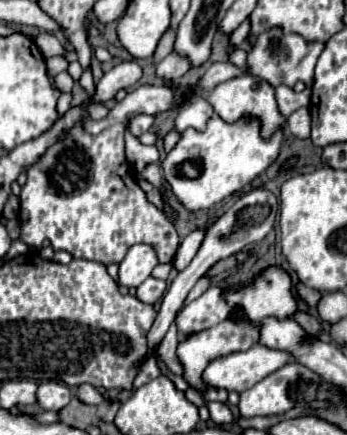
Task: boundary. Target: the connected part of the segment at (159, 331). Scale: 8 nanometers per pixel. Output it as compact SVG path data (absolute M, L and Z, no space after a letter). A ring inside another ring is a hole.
M253 189L253 191L245 193L243 197L239 197L239 199L207 229L205 239L203 239L203 243L201 243L201 247L199 247L199 253L197 253L195 259L189 263L189 267L183 269L183 271L175 277L175 281L169 285L169 289L167 289L167 293L165 293L165 297L163 297L161 309L159 309L159 313L157 313L157 319L155 319L153 327L151 327L149 333L147 333L149 353L147 353L145 359L151 357L153 349L155 349L155 347L161 343L161 339L165 337L165 333L167 333L167 329L171 327L171 323L175 321L175 315L177 315L177 311L181 309L181 305L183 305L187 293L193 289L193 285L199 281L199 277L201 277L213 263L217 263L219 259L225 259L225 257L229 257L229 255L241 251L243 247L247 247L247 245L251 245L251 243L263 239L263 237L273 229L277 211L279 211L279 201L277 201L277 197L275 197L269 189Z

